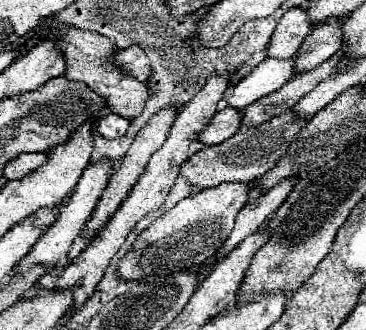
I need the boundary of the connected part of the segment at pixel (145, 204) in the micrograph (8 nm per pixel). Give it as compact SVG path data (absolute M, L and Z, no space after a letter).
M228 68L226 74L210 74L210 78L206 80L206 86L182 108L182 112L178 114L166 142L162 144L162 148L150 158L150 166L146 168L146 174L142 174L142 178L136 182L134 190L128 194L126 202L122 202L122 206L116 210L114 218L110 218L110 222L106 224L106 230L102 230L102 234L98 234L98 238L94 238L90 242L90 246L86 250L80 252L80 256L76 256L68 266L66 270L62 272L62 276L58 278L54 290L58 292L64 292L64 290L70 290L72 294L72 306L68 308L66 314L72 314L74 310L82 308L88 298L94 294L94 288L96 284L100 282L100 278L104 276L104 270L108 266L108 262L112 260L112 256L118 252L118 248L124 244L128 232L136 226L138 220L142 220L148 212L152 210L158 210L162 204L164 204L164 198L166 194L170 192L176 176L178 176L178 170L180 170L180 164L188 158L188 148L190 144L194 142L194 134L198 130L202 130L202 126L206 126L206 122L210 122L210 118L216 114L216 104L218 100L224 96L226 88L230 86L230 74L232 70Z

